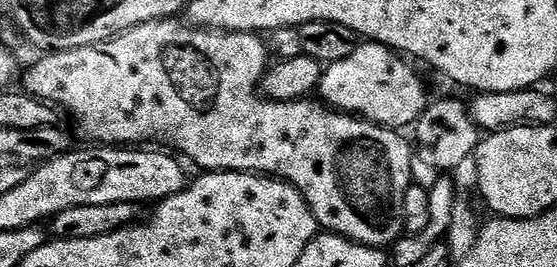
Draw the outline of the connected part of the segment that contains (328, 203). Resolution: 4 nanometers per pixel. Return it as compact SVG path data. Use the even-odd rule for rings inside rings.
M160 20L158 22L146 22L140 26L134 26L131 30L124 30L122 34L118 35L114 40L106 43L102 48L99 46L86 46L85 48L77 48L76 50L56 50L54 52L47 52L42 55L43 59L24 76L23 82L25 85L26 93L30 94L33 98L38 98L41 102L46 102L60 111L63 110L67 114L71 114L71 118L75 121L75 126L79 129L79 134L83 138L88 138L88 143L98 144L103 148L139 148L144 144L159 144L155 142L168 142L171 146L176 146L180 150L178 153L182 155L188 163L192 162L195 166L200 166L198 169L203 172L222 172L225 174L257 174L260 176L266 176L269 178L278 178L280 182L287 182L288 185L294 186L298 194L300 194L307 202L308 208L313 212L313 216L319 221L320 227L326 233L339 234L342 238L347 238L350 242L359 242L362 246L374 246L376 248L391 248L394 247L395 243L399 241L403 234L403 197L407 191L409 183L412 181L411 178L411 150L406 146L405 143L399 139L400 135L394 130L389 130L385 126L376 126L373 122L364 122L362 118L358 116L350 116L337 110L330 108L319 100L304 100L301 102L268 102L266 98L260 96L257 91L260 89L263 76L269 69L269 46L266 41L263 42L258 33L253 34L233 34L230 32L212 32L206 28L195 28L192 29L190 25L184 24L179 20Z

